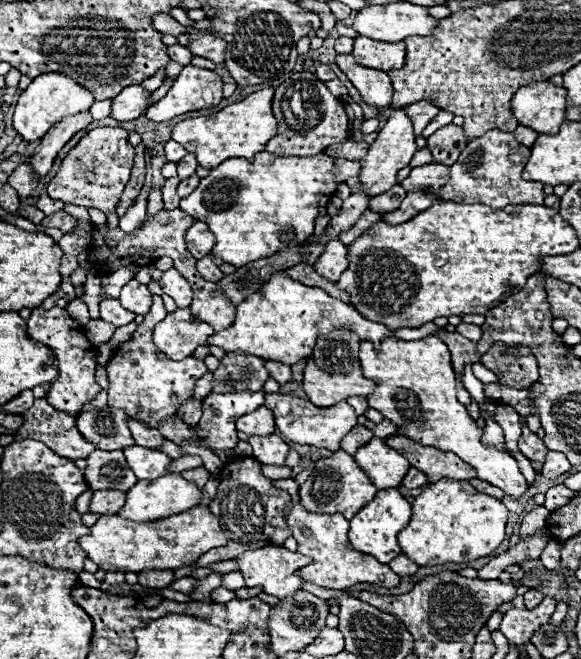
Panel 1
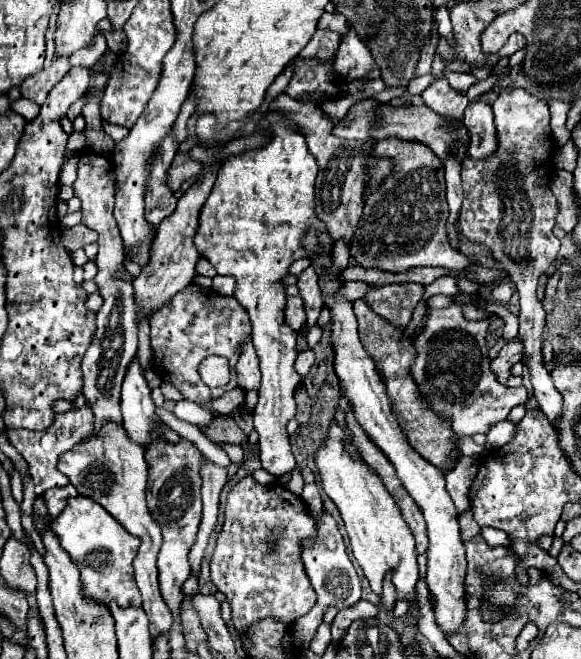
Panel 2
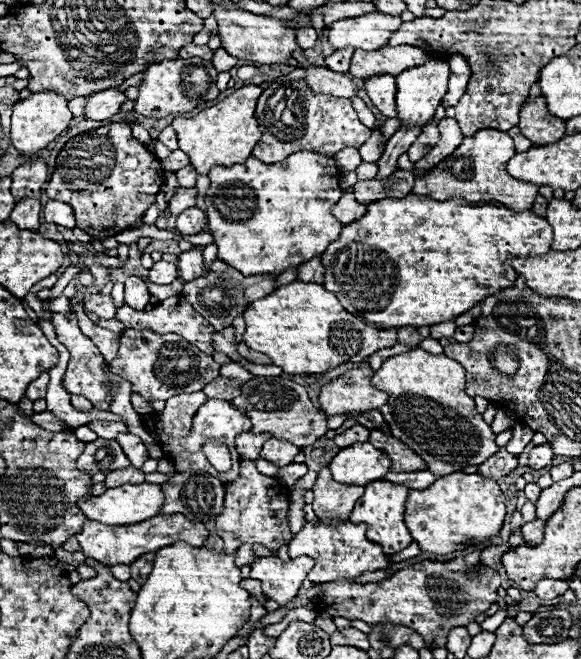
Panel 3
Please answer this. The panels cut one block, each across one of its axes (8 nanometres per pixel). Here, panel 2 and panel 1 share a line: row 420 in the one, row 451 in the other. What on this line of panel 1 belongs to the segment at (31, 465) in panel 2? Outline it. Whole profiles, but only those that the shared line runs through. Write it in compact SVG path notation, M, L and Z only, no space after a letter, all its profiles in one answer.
M36 398L32 408L22 414L22 426L14 434L14 440L40 440L58 456L72 462L94 452L96 446L86 442L76 430L76 416L54 410L46 398Z

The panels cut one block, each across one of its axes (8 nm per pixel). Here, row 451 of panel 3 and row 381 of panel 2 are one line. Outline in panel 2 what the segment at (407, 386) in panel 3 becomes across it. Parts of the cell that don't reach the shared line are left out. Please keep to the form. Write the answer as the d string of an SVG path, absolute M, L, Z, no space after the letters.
M458 278L458 294L452 296L452 304L442 308L442 310L430 310L428 318L426 318L426 326L422 326L422 330L418 334L414 334L412 338L412 346L416 350L416 360L410 368L410 376L418 386L418 392L422 396L422 400L432 408L432 412L436 412L444 422L450 424L452 432L458 436L472 436L472 434L486 434L490 424L496 424L500 420L506 420L508 412L518 406L518 404L526 404L528 396L526 396L526 388L518 386L518 388L506 388L496 380L496 374L490 368L490 356L488 356L488 348L486 348L486 330L488 330L488 320L468 320L464 318L464 306L472 304L480 310L486 310L484 306L480 306L480 284L468 278Z

